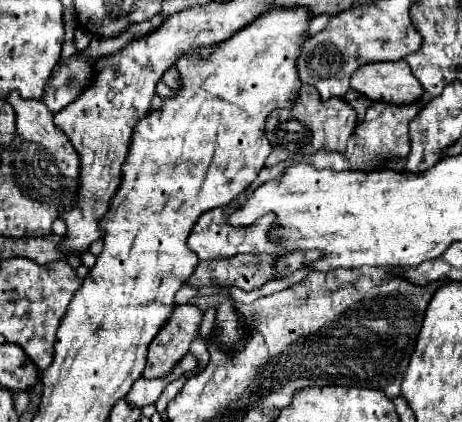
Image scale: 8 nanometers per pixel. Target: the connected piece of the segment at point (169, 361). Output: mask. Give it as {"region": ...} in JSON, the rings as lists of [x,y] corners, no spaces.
{"region":[[[193,305],[175,307],[171,321],[163,325],[155,341],[151,341],[149,345],[143,379],[161,379],[173,371],[175,363],[187,355],[189,343],[197,337],[197,327],[201,319],[203,311]]]}

